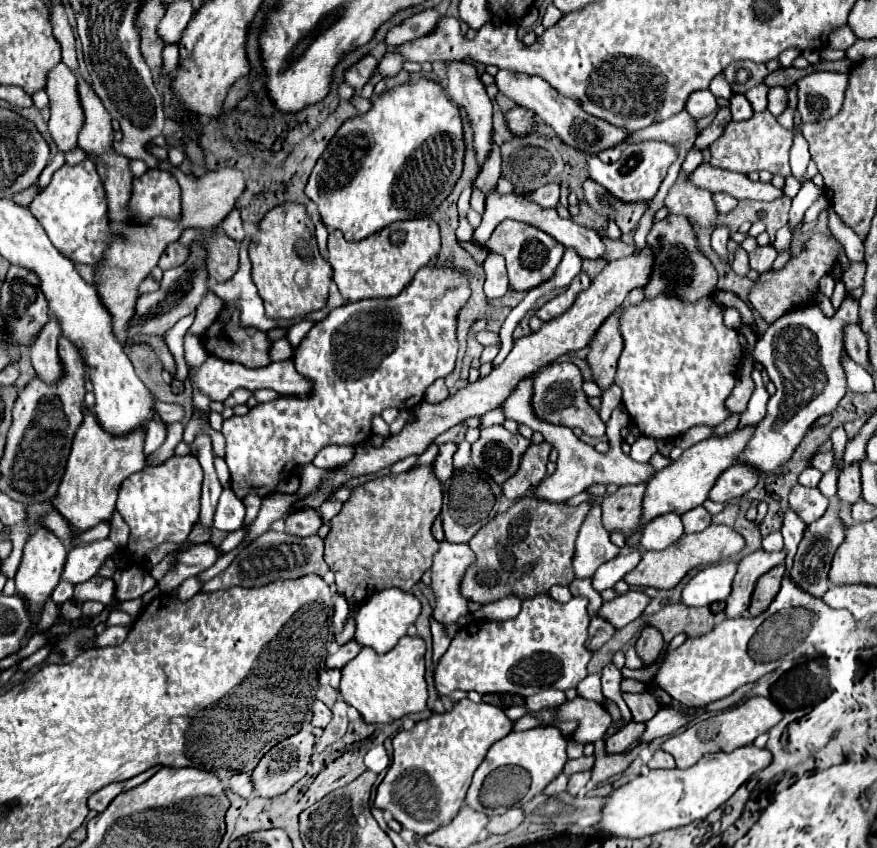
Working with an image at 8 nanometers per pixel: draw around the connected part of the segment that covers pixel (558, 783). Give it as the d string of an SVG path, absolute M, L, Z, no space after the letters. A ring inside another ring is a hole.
M562 773L562 775L558 775L550 785L546 785L544 793L546 793L546 795L558 795L558 793L566 791L566 785L568 785L568 777Z

